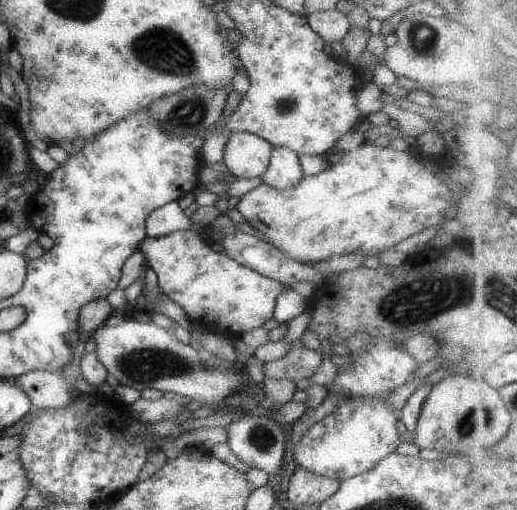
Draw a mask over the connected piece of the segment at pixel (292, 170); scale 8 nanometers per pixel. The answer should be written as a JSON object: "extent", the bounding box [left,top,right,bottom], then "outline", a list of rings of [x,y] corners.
{"extent":[263,146,303,189],"outline":[[[273,146],[270,152],[267,170],[264,172],[263,183],[276,189],[286,189],[299,184],[303,178],[298,154],[287,147]]]}

